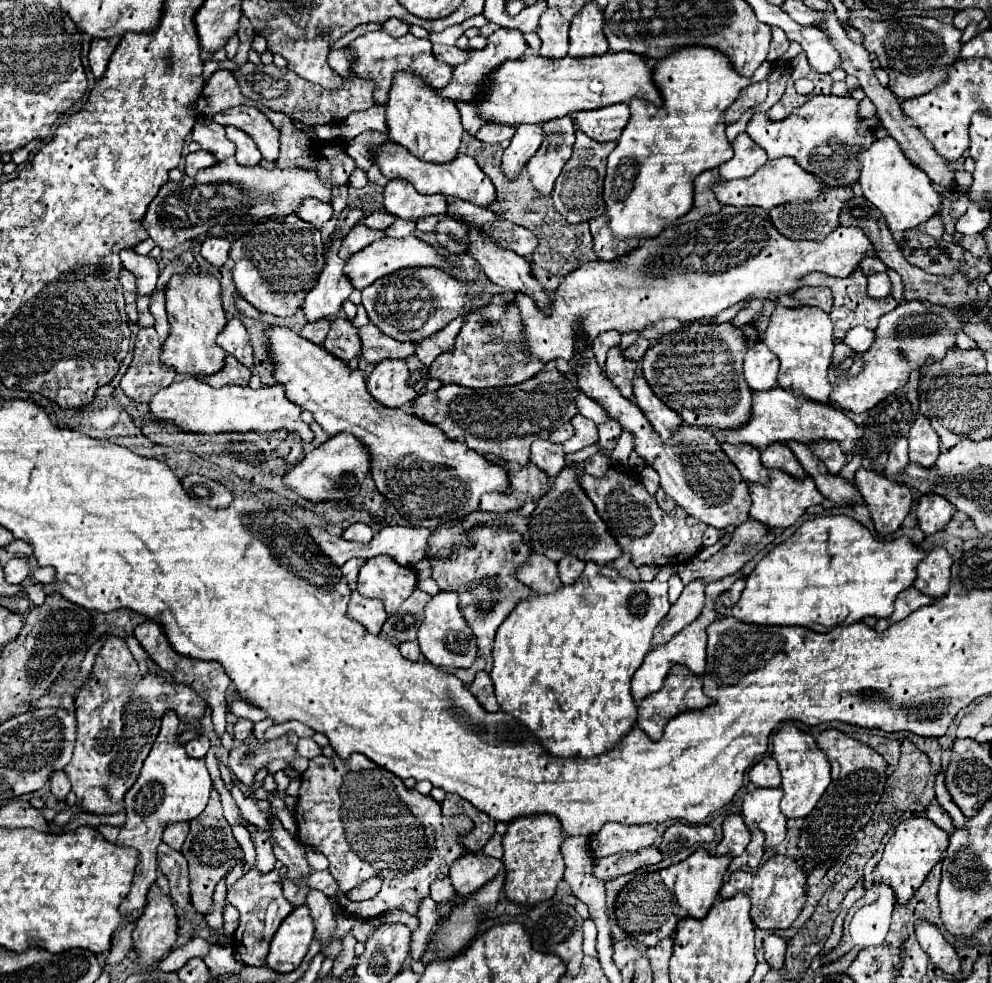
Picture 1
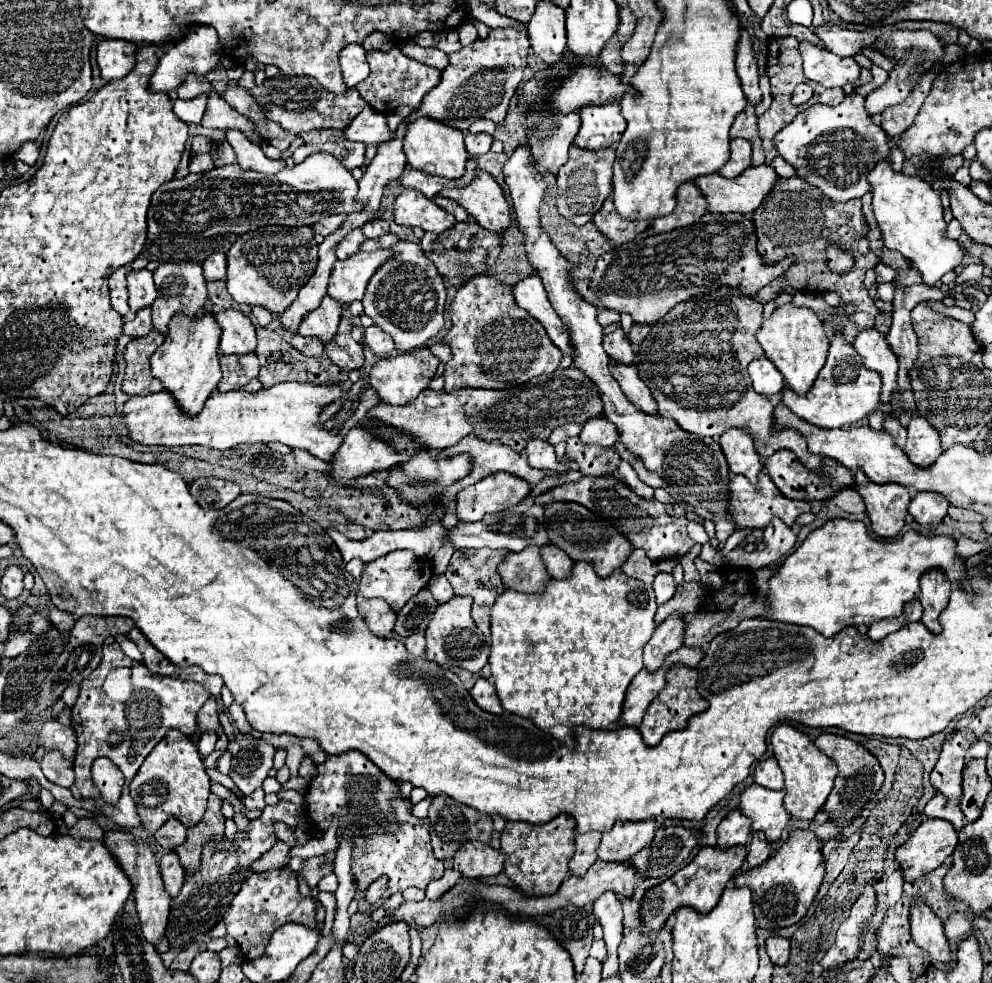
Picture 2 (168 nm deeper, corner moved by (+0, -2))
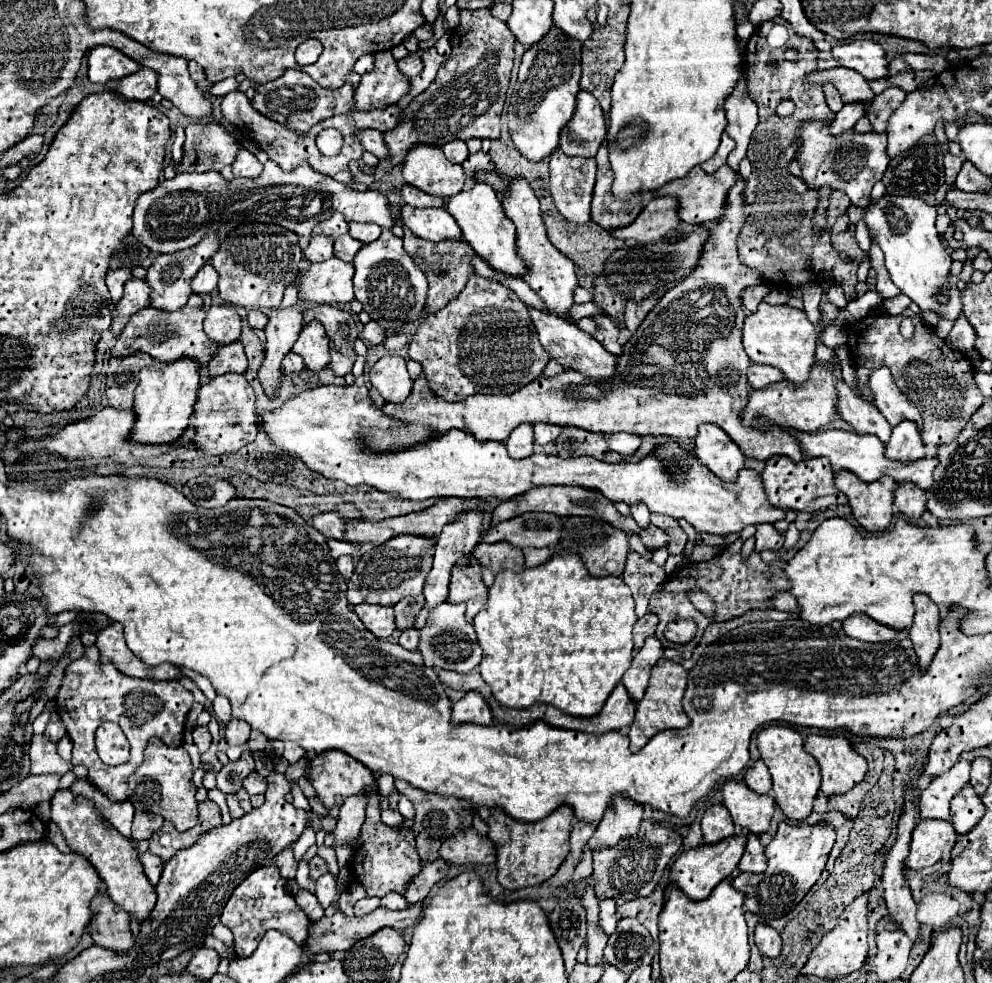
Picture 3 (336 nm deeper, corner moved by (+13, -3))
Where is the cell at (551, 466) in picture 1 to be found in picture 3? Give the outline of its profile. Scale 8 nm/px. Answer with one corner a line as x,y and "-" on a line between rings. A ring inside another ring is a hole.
525,423
521,427
517,427
511,437
507,439
507,449
509,449
509,455
513,459
523,459
523,457
529,457
533,453
533,425

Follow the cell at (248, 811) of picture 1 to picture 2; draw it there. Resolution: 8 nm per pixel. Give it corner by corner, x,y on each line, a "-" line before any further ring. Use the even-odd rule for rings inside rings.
276,822
276,824
274,824
274,834
276,834
282,842
286,842
286,844
294,844
294,842
296,842
294,830
290,830
288,826
284,826
284,822

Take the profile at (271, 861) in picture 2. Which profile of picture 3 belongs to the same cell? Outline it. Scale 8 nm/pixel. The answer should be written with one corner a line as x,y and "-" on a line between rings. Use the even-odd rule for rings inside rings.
287,847
285,851
281,851
277,857
275,857
275,863
277,867
281,869
281,875
285,879
295,879
295,873
297,873
297,861
293,857
293,847

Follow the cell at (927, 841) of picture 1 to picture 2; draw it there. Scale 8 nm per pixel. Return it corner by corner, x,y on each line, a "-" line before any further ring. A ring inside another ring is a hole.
944,820
922,822
910,838
896,848
894,860
902,868
904,880
914,882
922,874
936,870
956,848
958,834

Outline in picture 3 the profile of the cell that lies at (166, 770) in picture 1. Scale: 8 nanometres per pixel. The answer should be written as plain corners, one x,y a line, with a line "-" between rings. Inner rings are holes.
149,743
145,749
145,763
137,769
133,779
129,779
129,801
139,811
149,811
153,815
161,815
163,819
169,819
179,831
191,829
197,823
197,787
191,777
193,765
187,751
181,747

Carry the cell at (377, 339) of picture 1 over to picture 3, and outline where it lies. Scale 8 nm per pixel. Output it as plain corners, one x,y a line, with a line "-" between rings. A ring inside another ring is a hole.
369,321
363,329
363,341
371,347
371,345
381,345
385,339
385,329
381,329
379,323

